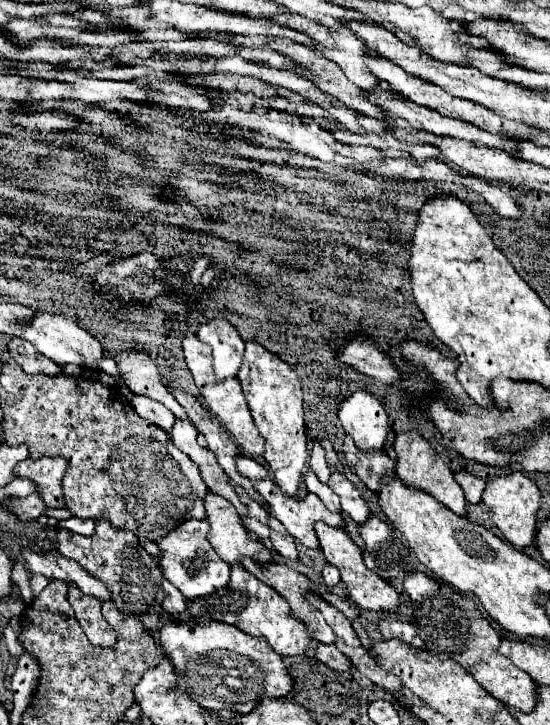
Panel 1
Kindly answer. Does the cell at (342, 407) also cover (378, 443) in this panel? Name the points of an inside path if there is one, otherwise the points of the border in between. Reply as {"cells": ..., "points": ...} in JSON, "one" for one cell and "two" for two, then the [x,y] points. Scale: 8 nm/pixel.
{"cells":"one","points":[[358,427]]}

